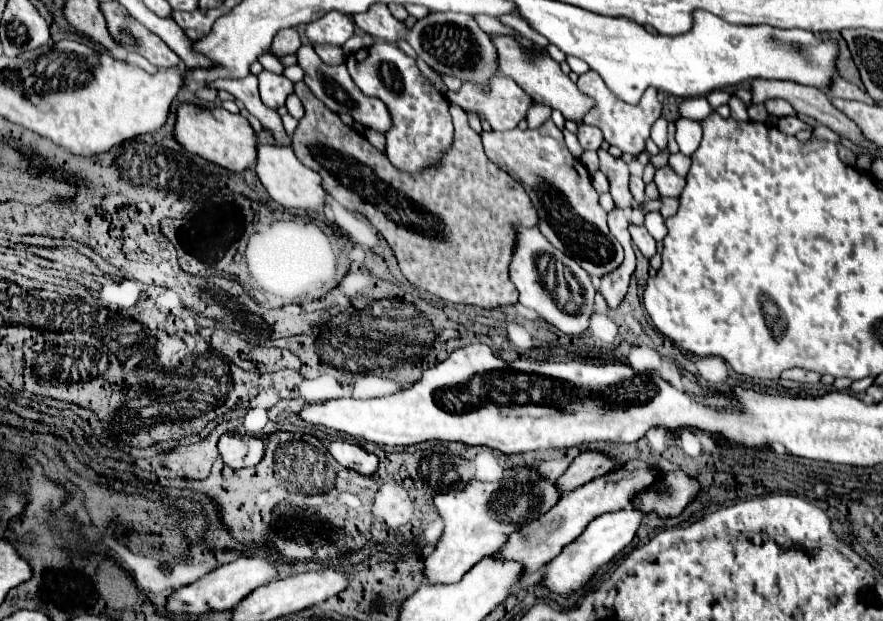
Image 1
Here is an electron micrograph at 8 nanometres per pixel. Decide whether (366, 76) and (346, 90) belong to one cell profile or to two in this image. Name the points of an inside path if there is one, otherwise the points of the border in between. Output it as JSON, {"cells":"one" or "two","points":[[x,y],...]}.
{"cells":"two","points":[[344,63],[359,90],[363,94],[379,98],[389,109],[390,128],[385,132],[385,135]]}

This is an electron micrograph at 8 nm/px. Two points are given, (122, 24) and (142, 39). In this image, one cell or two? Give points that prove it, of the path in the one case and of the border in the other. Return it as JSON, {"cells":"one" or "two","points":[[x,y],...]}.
{"cells":"one","points":[[138,32]]}

